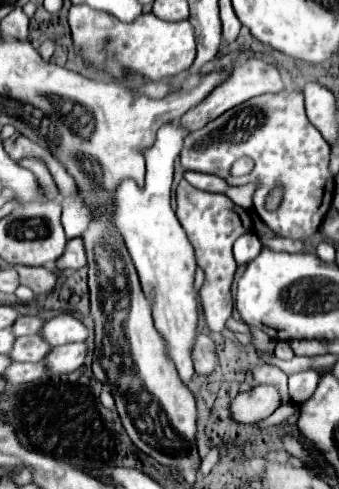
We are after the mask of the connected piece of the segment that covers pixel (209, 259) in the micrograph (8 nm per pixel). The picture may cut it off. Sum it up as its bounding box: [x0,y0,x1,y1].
[176,179,254,331]

